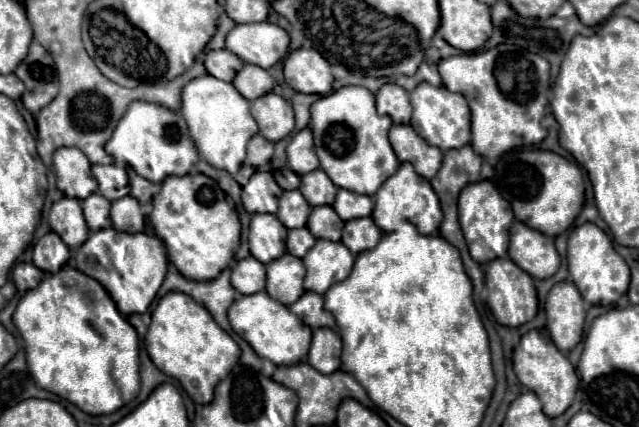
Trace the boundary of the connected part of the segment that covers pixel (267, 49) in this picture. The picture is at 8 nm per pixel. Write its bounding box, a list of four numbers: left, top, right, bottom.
[225,21,289,69]

